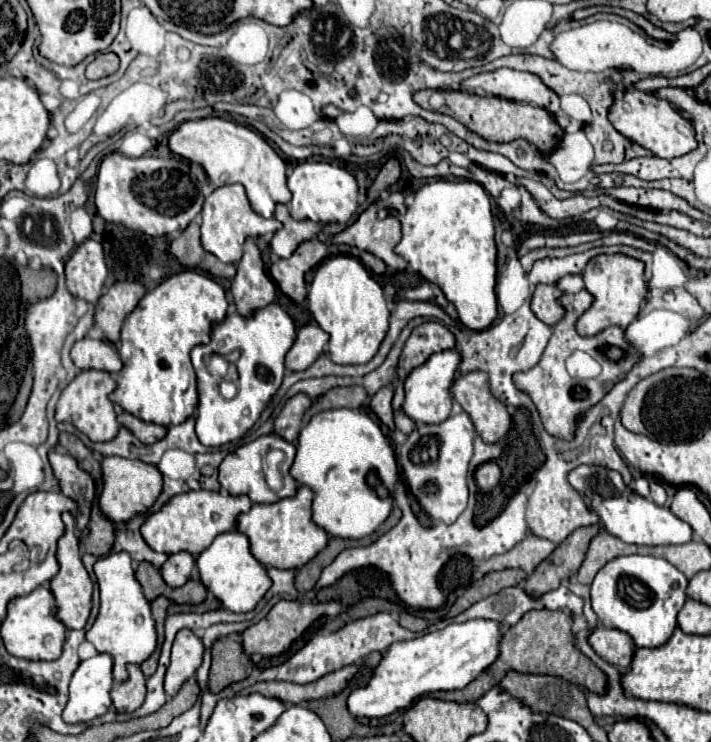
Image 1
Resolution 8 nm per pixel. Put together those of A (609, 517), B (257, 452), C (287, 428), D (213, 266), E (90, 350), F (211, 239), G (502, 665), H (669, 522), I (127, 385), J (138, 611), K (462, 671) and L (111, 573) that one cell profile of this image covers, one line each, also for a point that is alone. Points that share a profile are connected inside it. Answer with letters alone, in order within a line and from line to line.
A H
B
C
D
E
F
G
I
J L
K

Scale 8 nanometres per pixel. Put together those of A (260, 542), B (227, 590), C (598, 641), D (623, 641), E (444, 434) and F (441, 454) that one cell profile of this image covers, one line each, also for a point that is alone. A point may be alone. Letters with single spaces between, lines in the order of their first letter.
A
B
C D
E F

